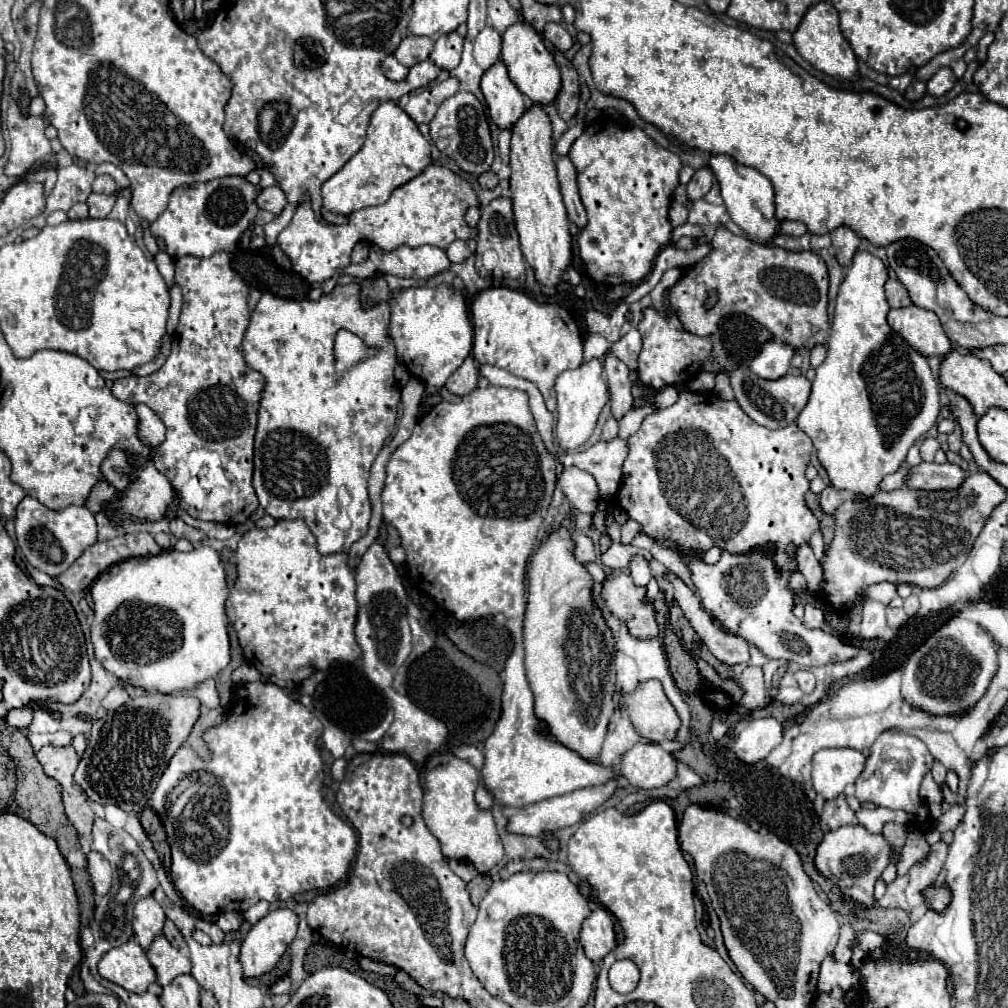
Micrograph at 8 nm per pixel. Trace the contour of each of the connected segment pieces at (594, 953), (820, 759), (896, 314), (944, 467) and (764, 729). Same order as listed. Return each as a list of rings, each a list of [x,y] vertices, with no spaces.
[[[597,908],[581,928],[581,946],[589,960],[599,962],[615,950],[615,932],[611,916],[605,908]]]
[[[827,748],[813,756],[813,788],[825,800],[835,800],[847,784],[853,784],[867,756],[851,748]]]
[[[907,306],[899,310],[891,310],[889,326],[905,338],[905,342],[915,348],[923,356],[939,356],[951,352],[951,340],[947,338],[939,318],[935,312],[923,310],[919,306]]]
[[[921,462],[909,468],[905,484],[913,490],[953,490],[959,488],[965,480],[965,472],[955,464],[935,464]]]
[[[755,718],[741,726],[733,752],[737,754],[739,760],[755,764],[767,758],[767,754],[775,746],[779,746],[781,740],[783,740],[783,728],[775,718]]]

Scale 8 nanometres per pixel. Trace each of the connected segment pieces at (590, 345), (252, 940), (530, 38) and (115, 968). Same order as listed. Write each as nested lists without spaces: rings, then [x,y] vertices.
[[[589,334],[585,338],[585,350],[583,350],[583,362],[589,362],[593,358],[599,358],[609,348],[609,342],[599,334]]]
[[[277,908],[271,910],[265,918],[261,918],[245,936],[243,944],[241,944],[241,966],[247,978],[257,978],[261,974],[267,974],[269,970],[275,968],[277,960],[283,956],[283,952],[287,950],[287,946],[293,942],[295,934],[297,934],[297,924],[299,924],[299,916],[289,910],[289,908]]]
[[[517,22],[509,26],[503,34],[503,48],[501,48],[501,60],[507,66],[511,82],[519,88],[521,94],[525,94],[533,104],[553,104],[559,90],[561,90],[561,78],[559,68],[553,60],[553,54],[545,48],[539,34],[531,28],[527,22]]]
[[[133,940],[109,950],[99,962],[99,974],[135,994],[145,992],[157,980],[145,950]]]

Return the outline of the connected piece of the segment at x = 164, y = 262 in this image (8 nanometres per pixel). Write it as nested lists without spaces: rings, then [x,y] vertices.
[[[157,252],[153,258],[159,274],[163,276],[165,284],[171,288],[173,286],[173,258],[167,252]]]

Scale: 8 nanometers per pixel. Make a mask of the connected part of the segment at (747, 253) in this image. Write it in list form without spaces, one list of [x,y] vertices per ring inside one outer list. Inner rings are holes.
[[[719,226],[711,240],[711,252],[669,288],[669,306],[683,328],[697,336],[715,334],[719,320],[737,312],[753,316],[753,320],[765,326],[777,340],[795,350],[813,348],[815,344],[825,344],[829,340],[827,286],[827,266],[815,252],[789,252],[755,244]],[[711,292],[715,292],[717,302],[705,310],[705,298]]]

